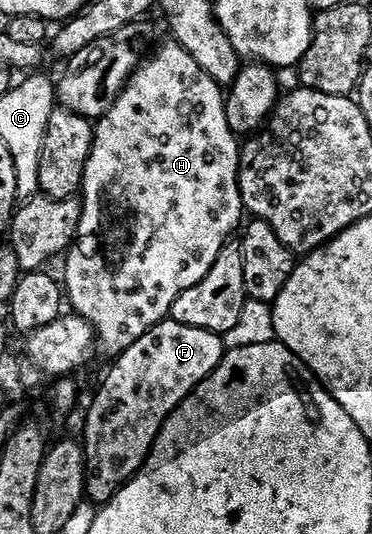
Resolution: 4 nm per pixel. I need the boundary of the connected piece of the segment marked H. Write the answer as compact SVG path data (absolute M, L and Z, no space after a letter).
M177 43L163 44L156 50L155 56L150 56L148 55L127 77L113 106L109 106L106 114L94 121L95 133L89 150L89 158L85 162L81 185L81 218L77 222L77 234L71 242L71 247L65 253L67 261L63 264L63 276L61 275L61 284L65 289L65 300L70 311L90 322L91 329L95 331L98 347L111 352L110 354L124 352L133 341L141 338L141 334L145 334L170 313L173 302L177 294L181 294L181 290L189 290L189 286L205 278L209 266L213 266L219 251L232 239L231 231L235 227L235 231L240 227L245 216L239 189L241 144L240 141L235 141L235 136L231 133L232 121L225 107L224 89L197 64L193 54L189 54L189 50L185 50Z

